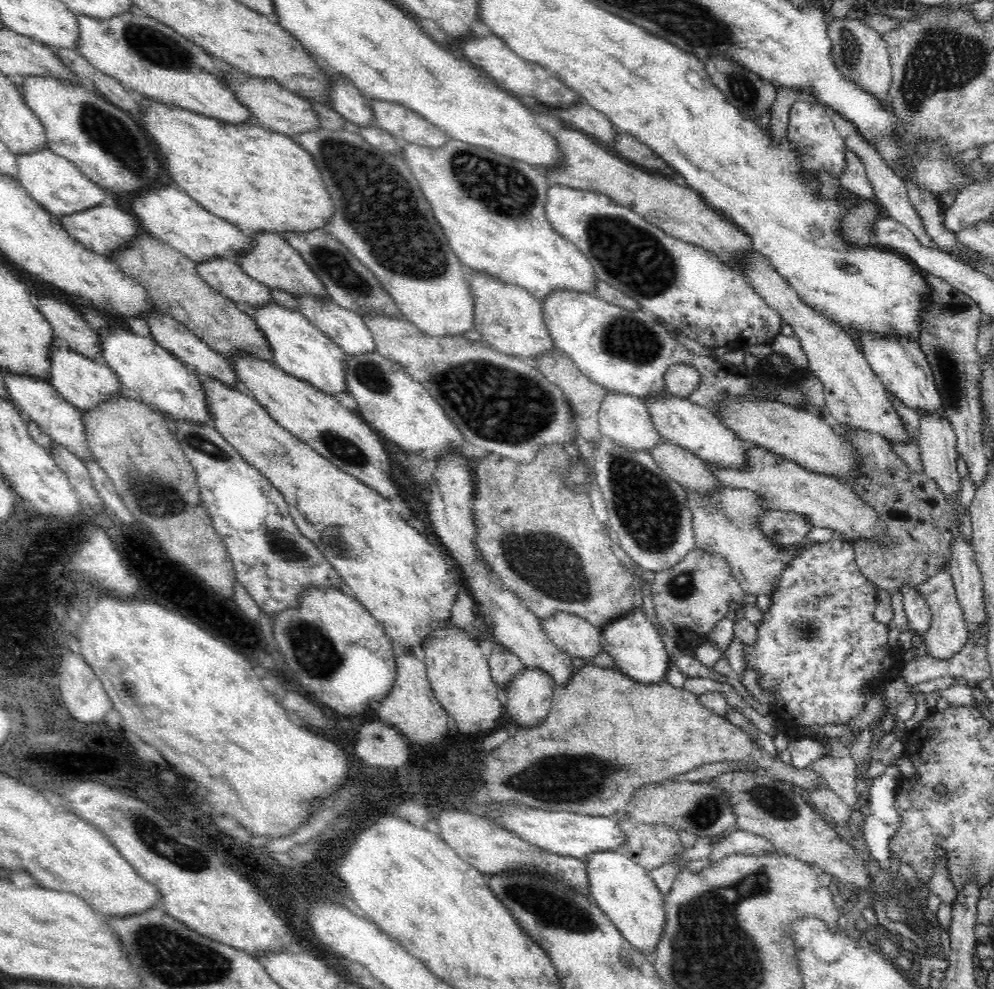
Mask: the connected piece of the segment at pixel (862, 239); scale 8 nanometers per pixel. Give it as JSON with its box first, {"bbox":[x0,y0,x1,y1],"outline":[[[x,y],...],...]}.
{"bbox":[839,200,884,246],"outline":[[[876,200],[856,201],[845,217],[839,220],[839,233],[851,246],[871,246],[874,242],[874,221],[884,216],[884,210]]]}

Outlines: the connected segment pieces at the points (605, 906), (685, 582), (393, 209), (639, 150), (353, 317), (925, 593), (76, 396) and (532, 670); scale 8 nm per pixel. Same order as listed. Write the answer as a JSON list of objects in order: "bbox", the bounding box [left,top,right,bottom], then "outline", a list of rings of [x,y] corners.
[{"bbox":[585,851,666,958],"outline":[[[618,851],[595,852],[586,856],[585,861],[590,893],[598,907],[629,944],[652,958],[666,924],[666,902],[647,870]]]},{"bbox":[651,547,745,652],"outline":[[[698,547],[667,571],[656,572],[651,593],[660,626],[684,652],[694,642],[705,642],[714,626],[726,618],[732,598],[745,595],[723,557],[704,553]]]},{"bbox":[292,126,475,337],"outline":[[[321,126],[294,135],[292,140],[314,157],[334,203],[335,213],[323,228],[372,271],[383,289],[394,299],[401,314],[422,332],[433,337],[462,336],[472,329],[475,304],[465,268],[450,248],[443,228],[434,217],[431,204],[400,153],[390,153],[376,147],[358,133],[345,129],[328,130]]]},{"bbox":[613,132,667,174],"outline":[[[618,132],[613,140],[613,146],[616,152],[622,154],[623,158],[631,164],[648,168],[648,170],[656,170],[660,174],[662,170],[666,170],[667,162],[630,133]]]},{"bbox":[293,296,375,356],"outline":[[[293,296],[299,304],[298,310],[316,328],[328,335],[347,356],[375,351],[372,331],[358,313],[341,307],[330,297]]]},{"bbox":[916,566,969,661],"outline":[[[948,566],[940,567],[936,574],[919,584],[916,589],[924,597],[932,613],[930,628],[922,636],[927,652],[938,659],[947,661],[951,656],[954,656],[954,653],[960,652],[969,637],[964,613],[960,609],[960,601],[956,597],[953,578]]]},{"bbox":[49,339,121,412],"outline":[[[54,339],[51,344],[51,369],[49,383],[65,398],[82,412],[92,410],[104,400],[121,392],[121,384],[116,373],[102,360],[92,359],[84,354],[77,353],[62,340]]]},{"bbox":[505,667,556,728],"outline":[[[524,667],[506,686],[505,713],[516,728],[532,728],[551,709],[556,685],[548,673],[538,667]]]}]

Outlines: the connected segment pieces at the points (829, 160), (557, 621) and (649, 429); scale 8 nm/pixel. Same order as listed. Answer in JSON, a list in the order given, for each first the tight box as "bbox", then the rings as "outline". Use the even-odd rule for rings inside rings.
[{"bbox":[787,100,846,179],"outline":[[[797,100],[790,109],[787,140],[799,150],[799,165],[814,174],[830,172],[839,179],[846,170],[846,145],[844,138],[828,117],[827,107],[818,101]]]},{"bbox":[542,612,603,659],"outline":[[[559,612],[542,622],[550,640],[573,657],[590,659],[603,652],[601,629],[578,615]]]},{"bbox":[599,391,662,453],"outline":[[[605,391],[606,394],[599,412],[601,434],[627,450],[642,450],[651,453],[654,446],[658,446],[662,442],[662,436],[656,431],[645,402],[628,393]]]}]

